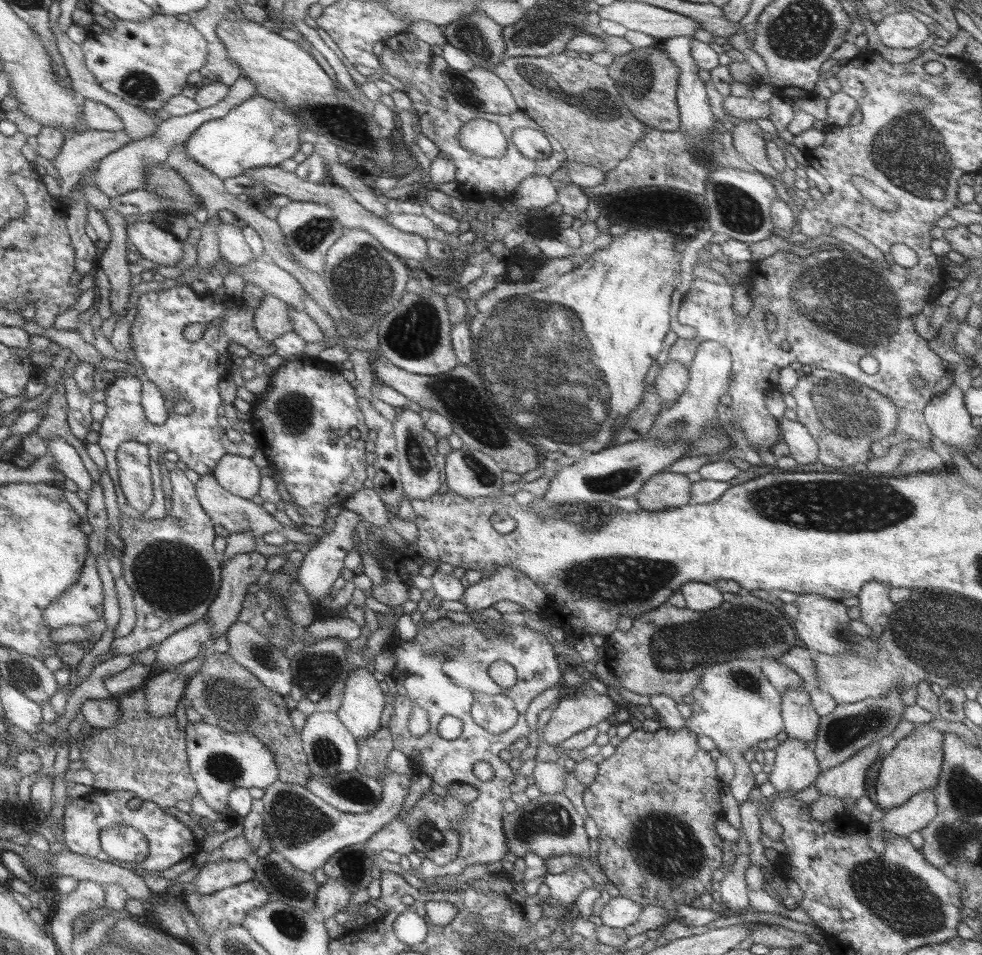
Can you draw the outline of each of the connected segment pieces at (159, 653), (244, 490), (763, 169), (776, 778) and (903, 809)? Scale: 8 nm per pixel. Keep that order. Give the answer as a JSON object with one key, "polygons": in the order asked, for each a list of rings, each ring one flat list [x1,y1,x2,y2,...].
{"polygons":[[[207,618,191,626,185,626,183,630,171,634,169,638,165,638,161,644,153,648,155,662,159,666,159,670,155,670,153,674,163,672,163,670,173,670,179,664,191,662,193,658,199,656,201,644,209,644,209,642,211,642,211,628,209,628]],[[225,454,221,460,217,460,211,476,223,490,243,500,251,500,259,492,261,484,261,476,251,458,231,454]],[[739,122,735,126,735,132,731,134,731,142,733,142,733,150,735,154,745,160,755,172,763,174,763,176,771,176,781,180,781,176,769,166,767,162,767,154,765,154,765,140,759,136,759,128,751,122]],[[787,738,775,748,775,762,769,772,769,782,775,792,803,790,821,774,809,742]],[[925,788,901,806,885,810,885,816,881,818,881,826,885,832,897,834,897,836,909,836,913,830,923,830,933,818,935,818,937,806,935,806,935,790]]]}

